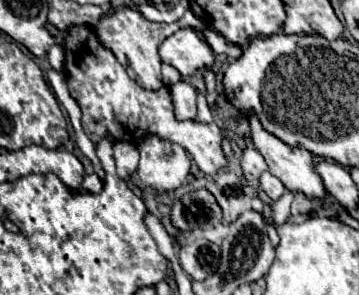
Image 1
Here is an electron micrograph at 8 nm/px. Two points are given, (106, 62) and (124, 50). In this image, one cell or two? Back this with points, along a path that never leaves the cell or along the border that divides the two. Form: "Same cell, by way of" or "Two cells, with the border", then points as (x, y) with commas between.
Two cells, with the border (94, 29), (98, 36), (98, 41), (106, 49), (110, 49), (114, 53), (120, 65), (126, 70), (126, 73), (141, 87)

